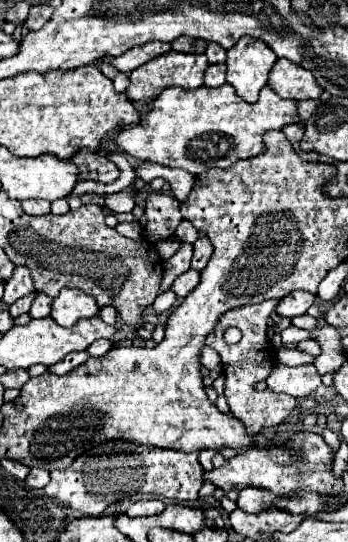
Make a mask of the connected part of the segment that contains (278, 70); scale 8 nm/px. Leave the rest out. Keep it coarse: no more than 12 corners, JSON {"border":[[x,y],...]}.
{"border":[[277,59],[269,87],[285,99],[319,99],[311,71]]}

